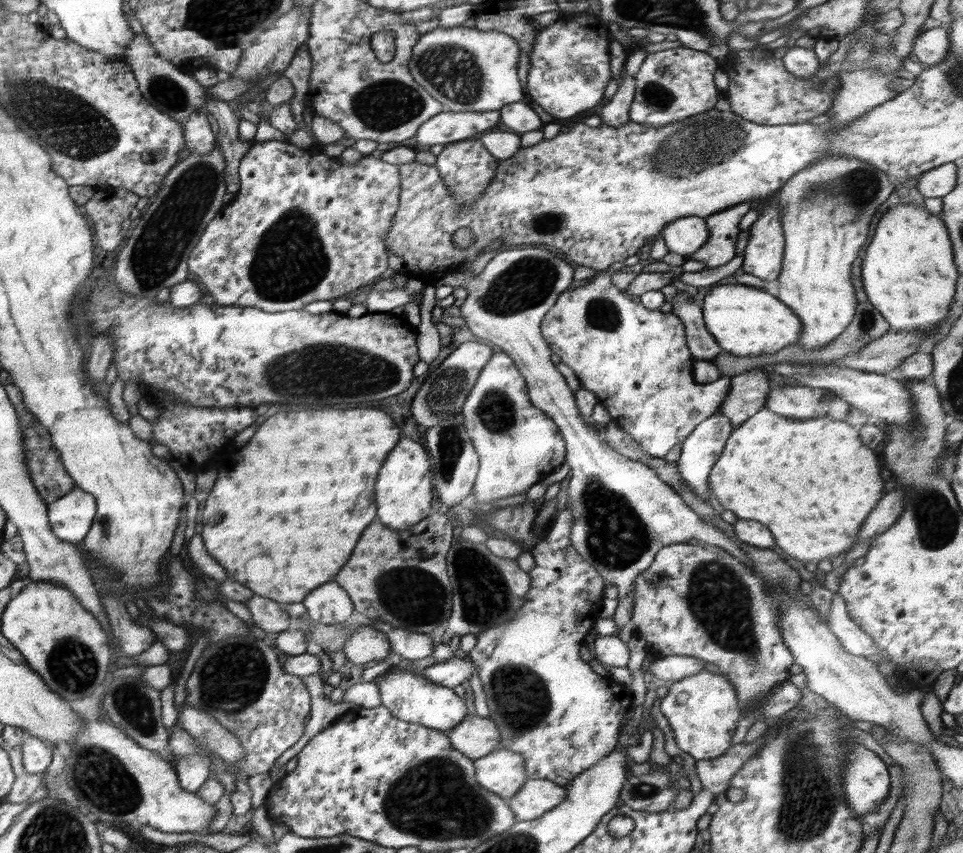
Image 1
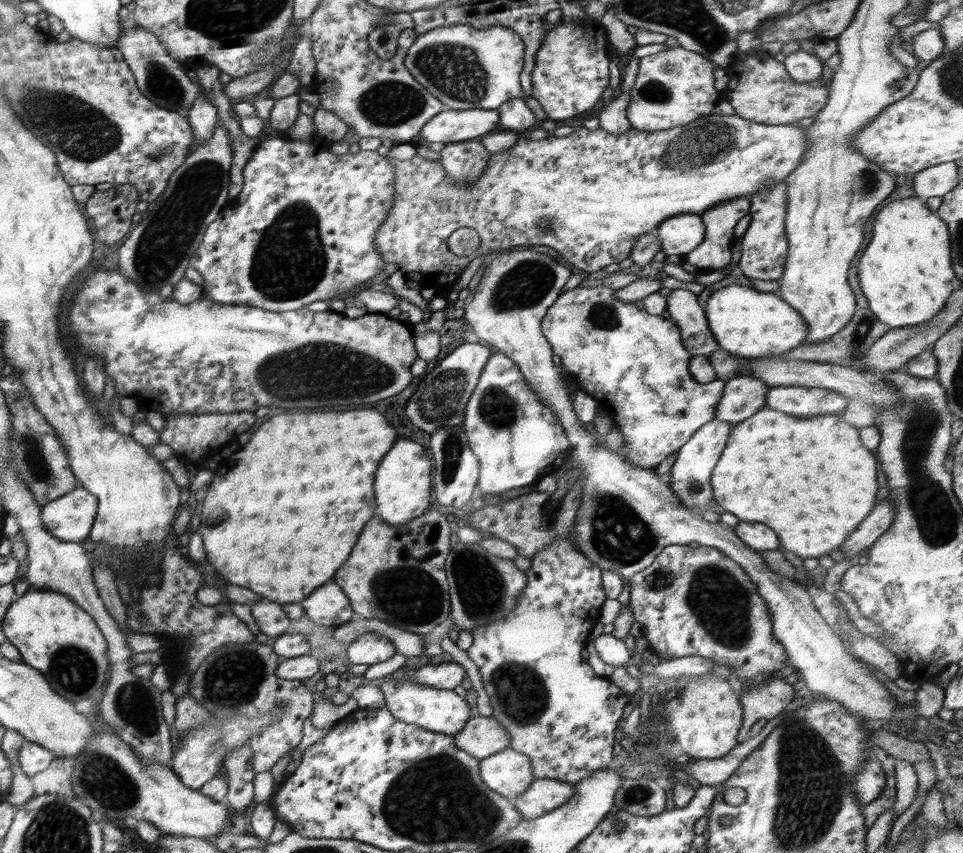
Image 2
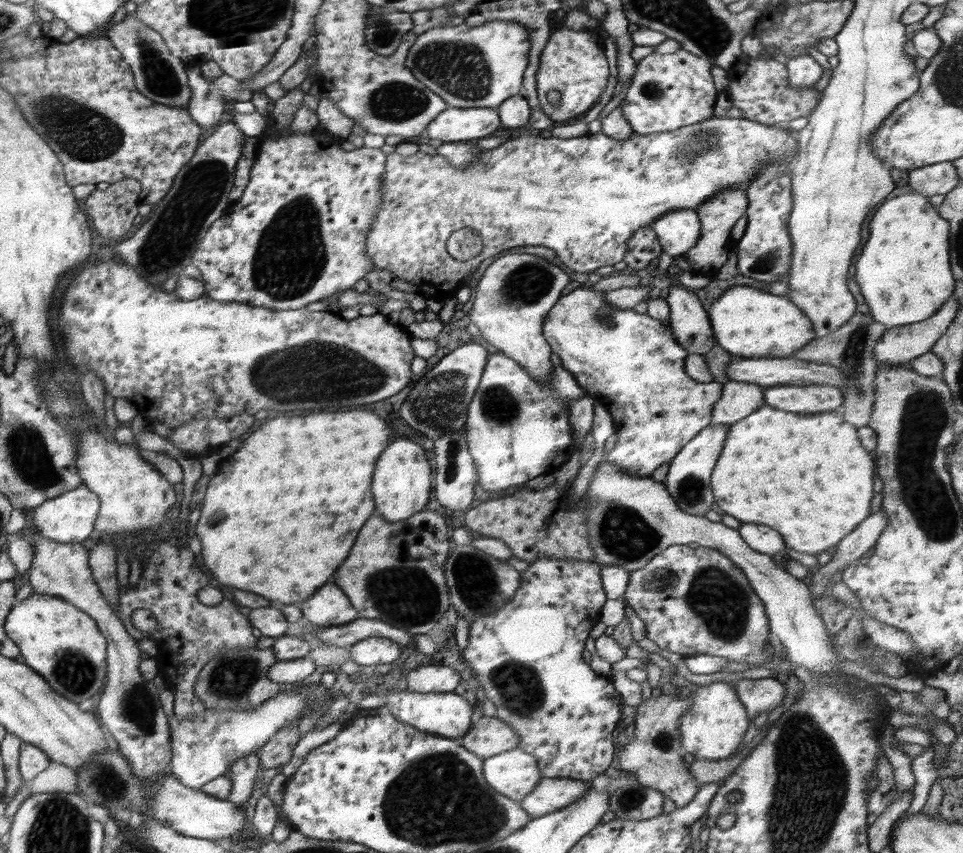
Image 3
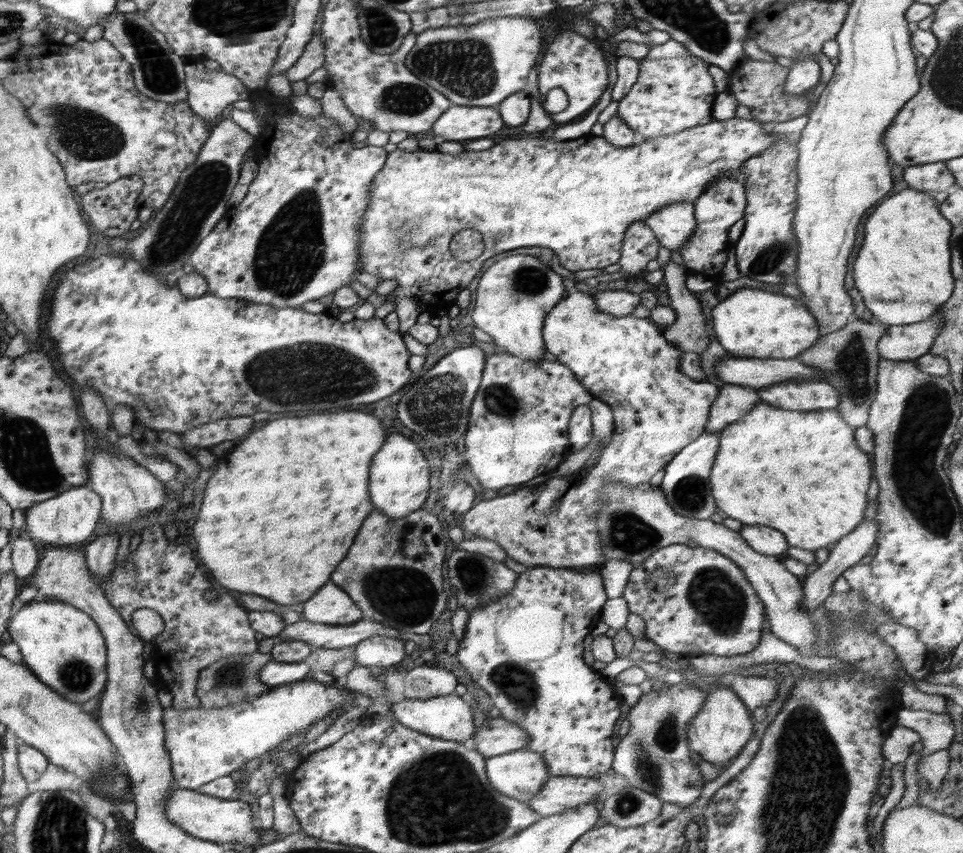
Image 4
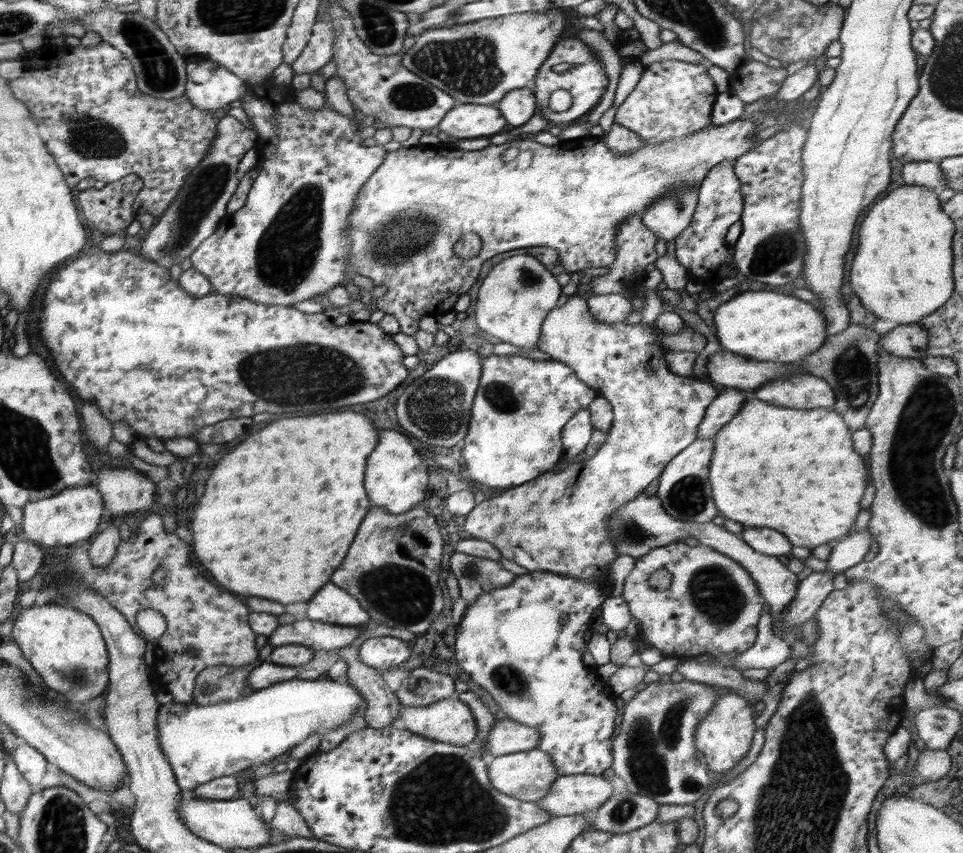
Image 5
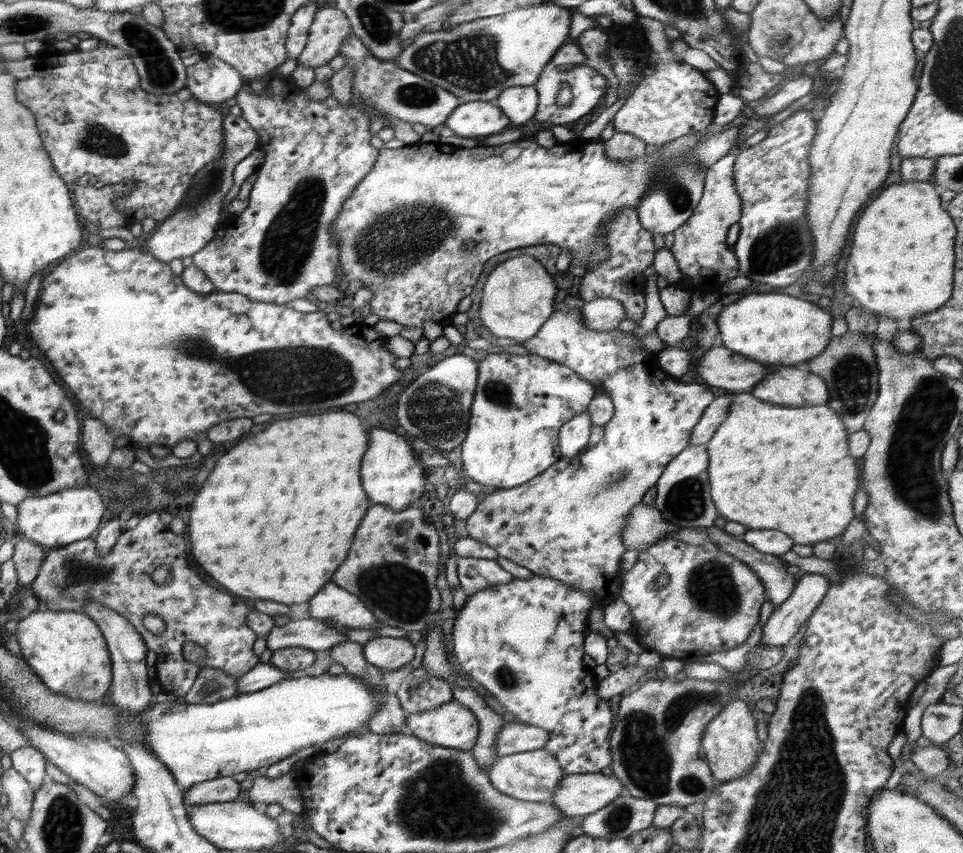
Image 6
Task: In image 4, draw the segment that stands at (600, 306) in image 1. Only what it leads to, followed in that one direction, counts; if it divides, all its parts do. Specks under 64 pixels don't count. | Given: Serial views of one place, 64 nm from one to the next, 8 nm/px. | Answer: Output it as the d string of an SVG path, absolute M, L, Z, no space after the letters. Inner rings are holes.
M564 277L564 287L567 290L567 297L561 299L556 306L546 315L544 319L544 326L542 328L542 336L544 343L546 343L546 352L557 356L556 360L564 366L568 366L570 370L575 374L576 378L580 381L580 384L592 394L593 398L602 400L604 404L608 404L613 412L614 418L614 432L612 432L611 441L606 448L602 450L598 462L586 470L582 474L582 469L572 476L564 477L550 477L547 482L534 481L529 484L517 486L515 489L506 490L500 492L497 497L490 498L485 497L479 504L473 506L471 510L465 513L464 520L462 522L463 530L472 532L477 537L489 538L500 544L501 548L504 548L506 555L510 559L514 559L518 563L526 565L528 568L536 566L548 566L548 567L568 567L570 569L590 569L590 567L596 567L598 571L601 571L605 562L601 556L601 547L599 546L600 538L598 538L598 530L596 529L596 518L600 508L603 504L603 497L598 493L600 487L606 482L611 484L625 484L625 486L635 487L638 484L645 484L649 482L652 476L662 470L665 466L690 442L698 438L703 432L708 422L708 416L710 414L710 406L718 398L720 387L716 386L712 382L708 381L695 381L693 378L686 376L680 371L680 358L684 351L672 343L668 343L664 338L664 327L652 321L651 318L636 318L631 314L622 315L620 317L614 317L614 315L608 315L602 311L598 311L598 307L594 300L594 292L587 290L586 288L575 284L573 278Z

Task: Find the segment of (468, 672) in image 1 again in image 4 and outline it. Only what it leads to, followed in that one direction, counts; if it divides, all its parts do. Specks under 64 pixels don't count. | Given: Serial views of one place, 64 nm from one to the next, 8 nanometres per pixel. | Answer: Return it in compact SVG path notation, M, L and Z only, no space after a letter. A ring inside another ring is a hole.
M418 666L407 672L404 678L406 699L430 699L454 693L458 686L456 676L448 669L434 666Z

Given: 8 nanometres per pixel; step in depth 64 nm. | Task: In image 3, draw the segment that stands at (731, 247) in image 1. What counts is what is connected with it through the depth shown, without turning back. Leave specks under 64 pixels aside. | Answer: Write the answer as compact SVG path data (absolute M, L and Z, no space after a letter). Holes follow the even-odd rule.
M730 188L724 190L716 196L712 196L708 202L704 202L702 206L698 206L696 210L698 218L700 219L700 227L702 227L702 234L700 240L696 242L694 248L690 248L683 256L691 266L692 271L697 274L716 276L720 268L728 261L728 252L733 245L730 236L732 227L746 214L748 208L748 197L742 188Z

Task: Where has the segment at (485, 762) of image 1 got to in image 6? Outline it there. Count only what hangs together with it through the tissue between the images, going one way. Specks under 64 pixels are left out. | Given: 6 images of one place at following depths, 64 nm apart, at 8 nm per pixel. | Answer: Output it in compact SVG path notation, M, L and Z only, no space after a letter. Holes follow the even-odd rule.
M543 748L497 757L487 773L496 790L521 801L537 803L548 802L564 777L556 757Z

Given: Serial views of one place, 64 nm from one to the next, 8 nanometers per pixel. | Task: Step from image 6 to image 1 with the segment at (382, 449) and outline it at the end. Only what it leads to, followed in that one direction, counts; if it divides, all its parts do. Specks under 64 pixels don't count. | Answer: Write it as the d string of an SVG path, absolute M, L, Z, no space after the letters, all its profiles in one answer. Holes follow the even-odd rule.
M411 438L400 439L380 468L376 482L376 522L390 529L407 530L431 516L433 475L427 449Z

